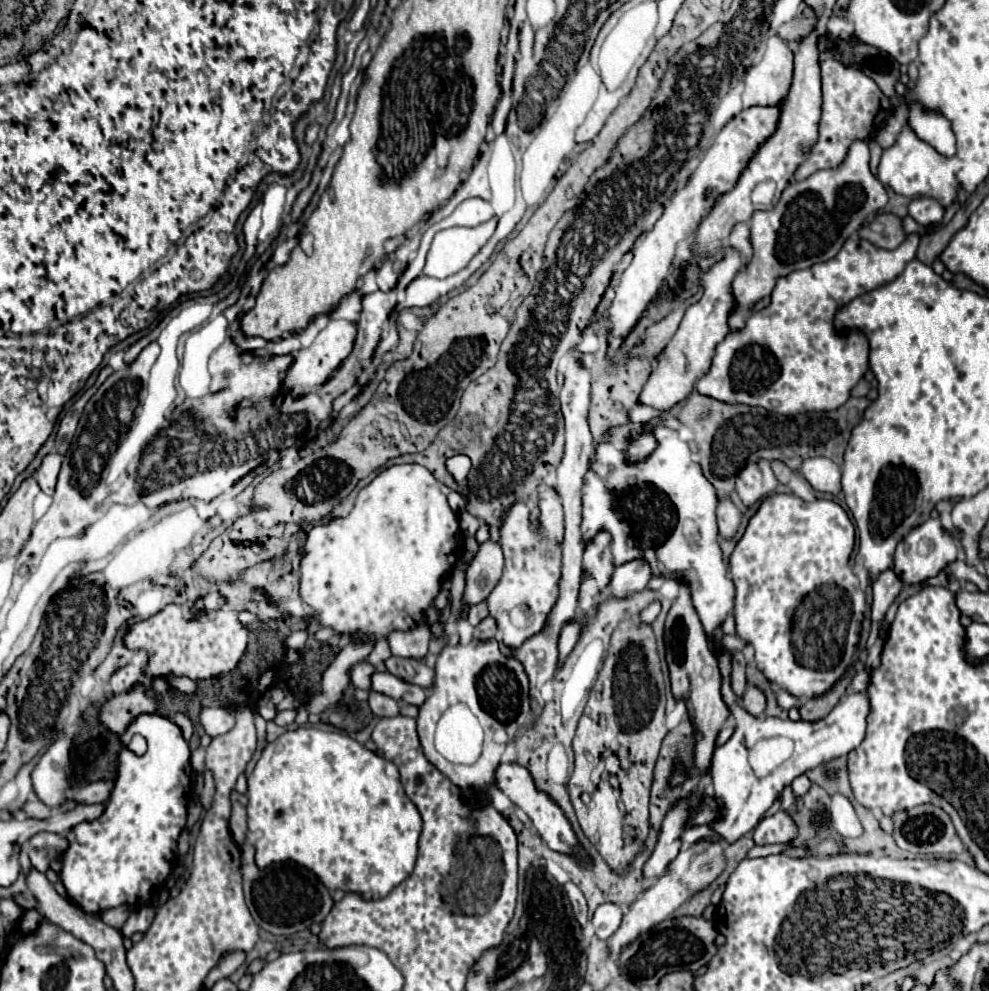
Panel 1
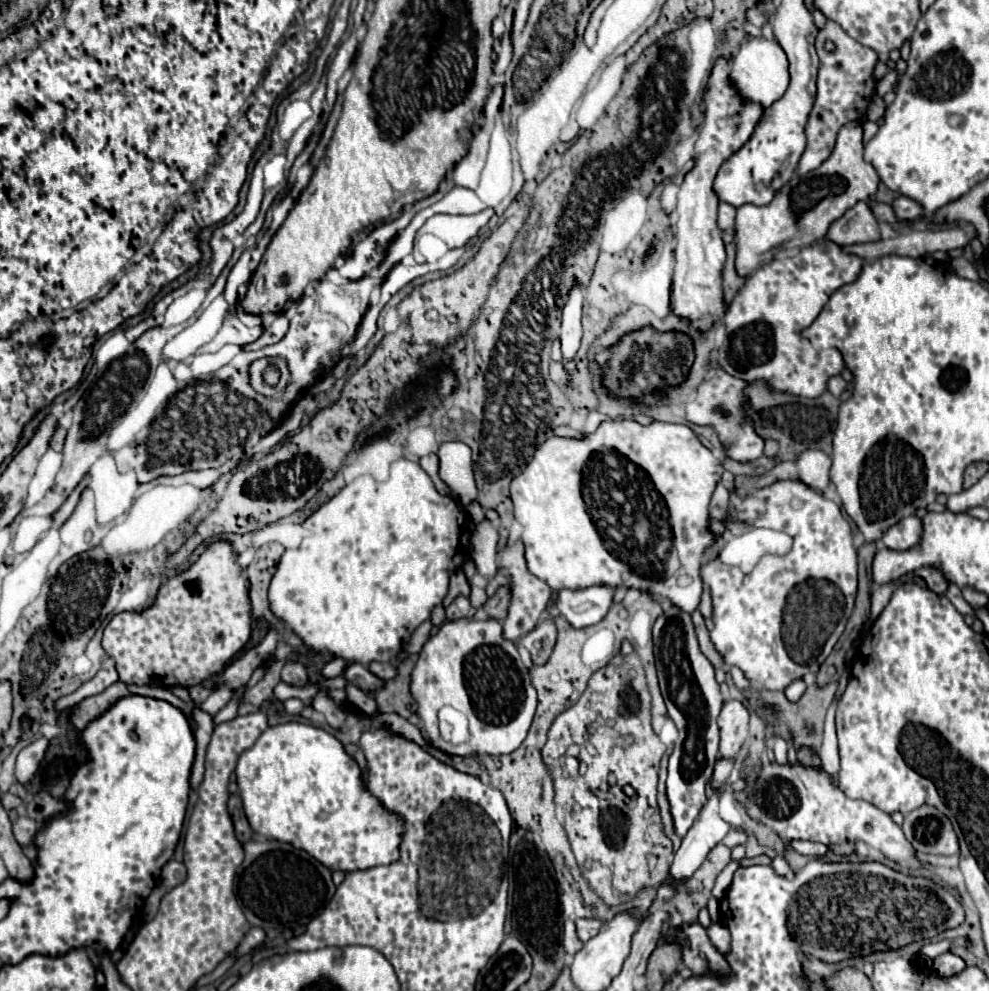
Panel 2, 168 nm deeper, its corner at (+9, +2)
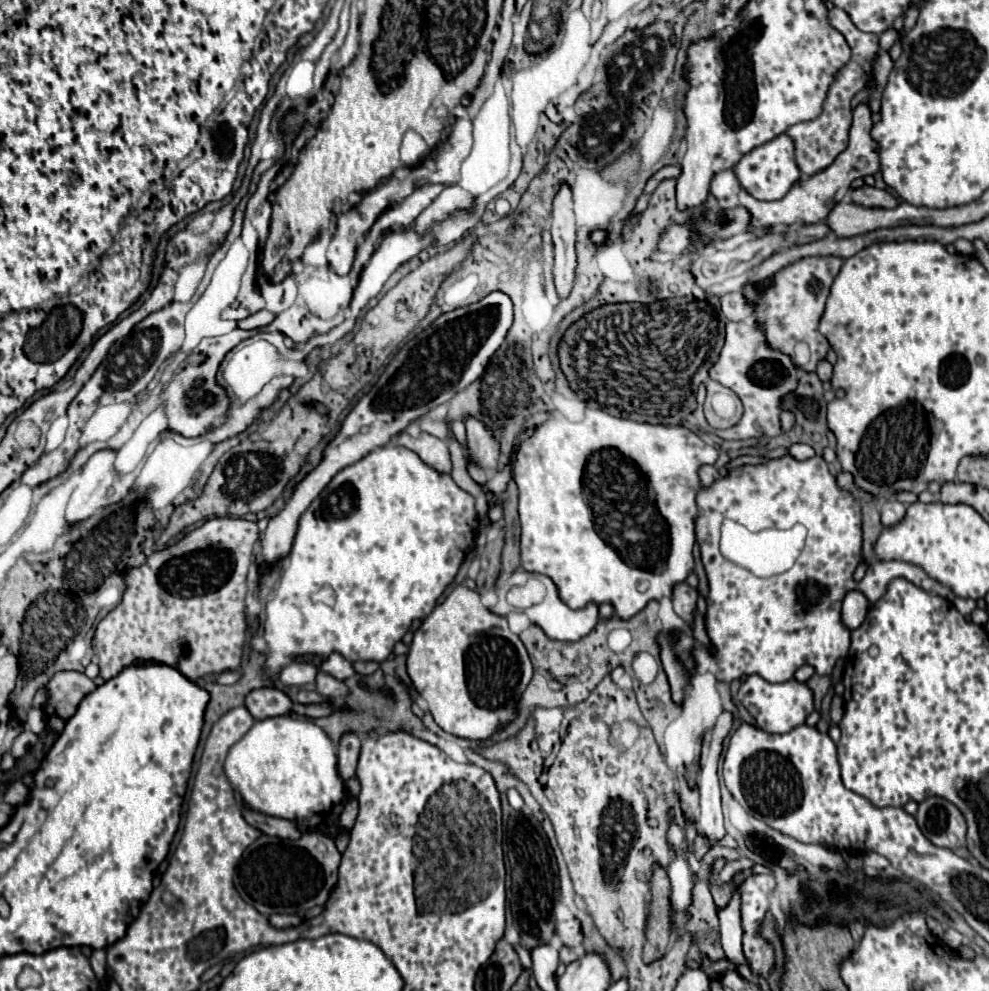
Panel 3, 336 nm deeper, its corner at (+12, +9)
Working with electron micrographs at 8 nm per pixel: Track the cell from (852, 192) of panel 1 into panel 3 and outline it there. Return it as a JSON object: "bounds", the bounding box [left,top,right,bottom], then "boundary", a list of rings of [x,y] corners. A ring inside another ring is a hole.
{"bounds":[740,104,880,228],"boundary":[[[858,104],[854,108],[852,116],[854,116],[854,120],[852,120],[852,128],[850,128],[848,148],[824,172],[814,174],[810,180],[800,180],[782,200],[762,202],[762,200],[756,200],[752,194],[748,194],[744,188],[741,188],[740,206],[746,206],[750,210],[754,228],[768,228],[768,226],[774,226],[776,222],[784,222],[784,224],[794,224],[794,222],[818,224],[818,222],[824,222],[826,216],[830,214],[830,210],[834,208],[834,204],[840,202],[846,196],[854,178],[862,178],[866,174],[878,172],[878,168],[880,168],[880,164],[878,164],[878,144],[874,144],[874,138],[870,136],[870,128],[874,124],[870,106],[868,104]]]}

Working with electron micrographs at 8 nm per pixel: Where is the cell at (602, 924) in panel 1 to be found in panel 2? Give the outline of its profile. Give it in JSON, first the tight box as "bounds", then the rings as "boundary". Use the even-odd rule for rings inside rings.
{"bounds":[575,919,603,943],"boundary":[[[577,919],[575,925],[577,925],[579,939],[585,943],[599,933],[599,929],[603,927],[603,921],[599,921],[599,919]]]}

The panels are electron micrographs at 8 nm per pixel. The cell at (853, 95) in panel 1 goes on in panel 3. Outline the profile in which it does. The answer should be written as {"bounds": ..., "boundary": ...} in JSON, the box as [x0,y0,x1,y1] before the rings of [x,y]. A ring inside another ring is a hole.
{"bounds":[786,8,880,176],"boundary":[[[834,8],[830,10],[830,22],[836,30],[840,30],[846,38],[846,42],[852,48],[852,58],[850,62],[836,74],[834,84],[828,90],[828,98],[824,102],[824,112],[810,122],[798,122],[794,126],[790,126],[786,130],[786,134],[794,140],[794,158],[798,168],[802,170],[802,174],[806,176],[814,176],[818,172],[822,172],[822,168],[828,168],[836,156],[840,152],[846,150],[848,144],[848,130],[850,130],[850,120],[852,120],[852,98],[866,88],[866,84],[872,80],[872,64],[880,52],[880,44],[878,44],[878,36],[870,34],[870,32],[862,32],[854,26],[854,22],[850,20],[850,16],[846,16],[846,12],[842,12],[842,8]]]}

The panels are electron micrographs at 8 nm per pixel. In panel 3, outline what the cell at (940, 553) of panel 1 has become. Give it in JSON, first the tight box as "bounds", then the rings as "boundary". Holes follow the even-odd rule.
{"bounds":[880,500,906,526],"boundary":[[[886,500],[880,506],[880,512],[882,512],[882,524],[884,526],[894,526],[904,518],[906,506],[902,502],[898,502],[898,500]]]}

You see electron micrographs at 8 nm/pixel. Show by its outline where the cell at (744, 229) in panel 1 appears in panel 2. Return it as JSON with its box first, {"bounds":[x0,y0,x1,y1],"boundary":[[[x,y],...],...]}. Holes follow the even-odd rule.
{"bounds":[719,203,735,231],"boundary":[[[721,203],[719,205],[719,229],[729,231],[735,227],[735,207]]]}

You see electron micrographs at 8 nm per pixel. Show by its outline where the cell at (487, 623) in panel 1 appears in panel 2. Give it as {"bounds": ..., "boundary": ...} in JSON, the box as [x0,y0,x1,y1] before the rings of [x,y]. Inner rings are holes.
{"bounds":[485,589,509,621],"boundary":[[[499,589],[499,593],[495,593],[487,603],[485,603],[485,613],[491,617],[491,619],[497,619],[497,621],[503,621],[505,615],[507,615],[507,603],[509,603],[509,591],[507,589]]]}

